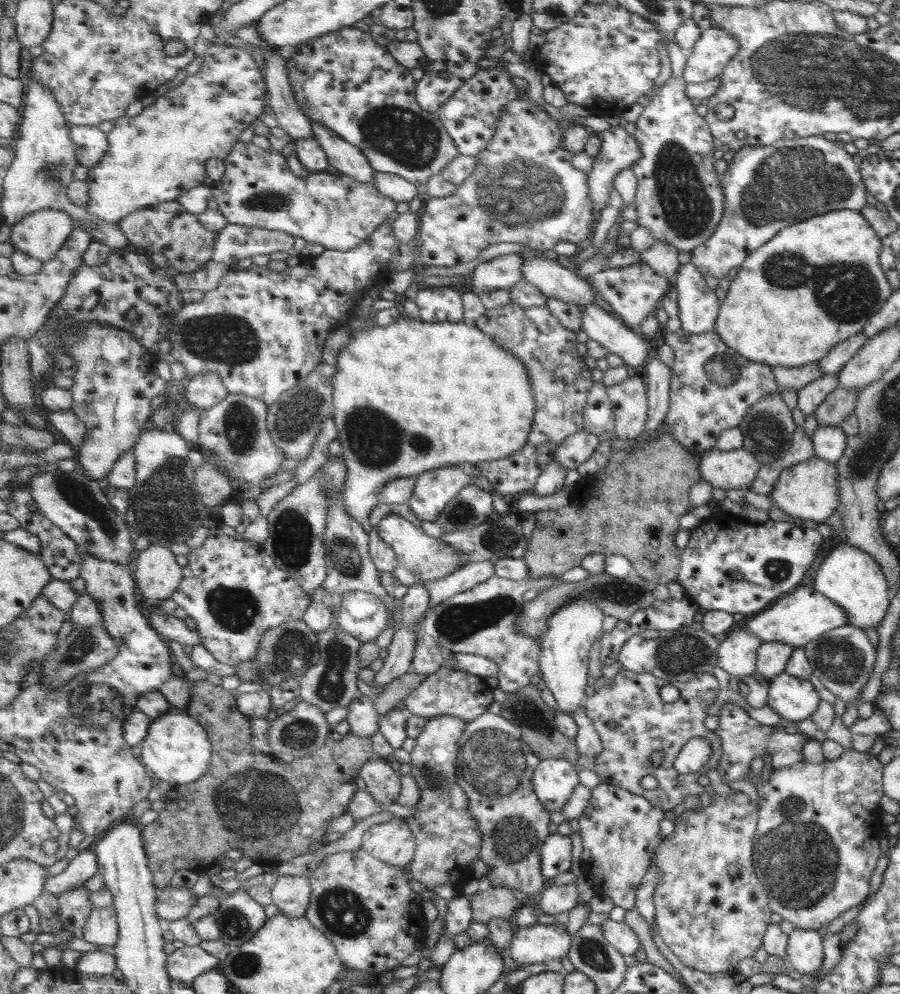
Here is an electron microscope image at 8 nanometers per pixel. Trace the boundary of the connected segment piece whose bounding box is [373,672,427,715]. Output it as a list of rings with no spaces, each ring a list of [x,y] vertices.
[[[415,672],[407,673],[390,682],[380,695],[373,701],[380,715],[389,714],[398,705],[403,704],[409,696],[427,676]]]

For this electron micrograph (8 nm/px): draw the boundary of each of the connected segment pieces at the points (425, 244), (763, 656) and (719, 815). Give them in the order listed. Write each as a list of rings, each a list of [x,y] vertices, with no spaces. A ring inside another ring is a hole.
[[[526,97],[515,99],[512,103],[509,103],[504,108],[501,122],[499,122],[499,128],[497,128],[497,134],[491,139],[486,150],[481,151],[476,156],[478,158],[478,165],[474,174],[465,182],[458,184],[457,192],[453,194],[453,196],[446,196],[445,198],[430,197],[426,202],[424,207],[425,211],[422,212],[420,218],[421,225],[419,232],[422,245],[415,249],[418,266],[451,267],[469,264],[469,262],[479,258],[479,254],[481,254],[485,248],[489,248],[491,244],[497,244],[498,242],[516,242],[517,244],[529,246],[531,250],[535,249],[543,252],[554,250],[555,246],[563,241],[569,241],[582,247],[589,244],[591,236],[596,229],[599,214],[595,214],[594,212],[594,202],[590,195],[590,180],[588,179],[588,174],[573,166],[573,155],[571,151],[568,151],[564,147],[564,138],[563,134],[561,134],[561,128],[557,126],[557,122],[555,122],[541,106],[528,100]]]
[[[762,642],[756,651],[755,671],[769,682],[773,675],[784,670],[785,663],[793,649],[792,646],[782,642]]]
[[[739,790],[726,797],[713,793],[712,796],[714,800],[710,805],[685,810],[673,819],[674,832],[670,837],[663,837],[652,864],[652,868],[660,866],[663,874],[654,896],[661,940],[687,967],[705,974],[729,973],[742,959],[753,957],[762,944],[772,913],[765,904],[767,896],[752,865],[752,838],[758,817],[756,806]]]

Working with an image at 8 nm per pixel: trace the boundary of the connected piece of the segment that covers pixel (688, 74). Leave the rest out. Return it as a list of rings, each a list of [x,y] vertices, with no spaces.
[[[719,28],[703,30],[697,45],[692,49],[684,70],[684,79],[687,83],[701,84],[718,78],[737,52],[739,42],[733,35]]]

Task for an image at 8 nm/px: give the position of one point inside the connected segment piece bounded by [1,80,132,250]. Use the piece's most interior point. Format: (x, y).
(44, 167)

